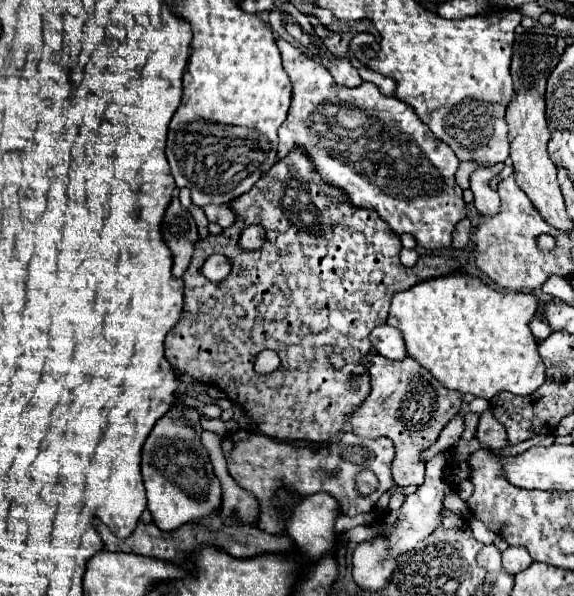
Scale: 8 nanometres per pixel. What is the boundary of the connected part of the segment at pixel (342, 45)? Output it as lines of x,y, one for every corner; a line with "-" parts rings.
310,16
310,24
314,24
316,36
322,38
322,42
326,44
326,48
328,48
330,52
334,52
334,56
346,56
346,48
348,48
348,44
350,44
354,32
346,32
346,34
342,34
342,32
330,32
330,30
322,28
320,22
318,22
314,16

